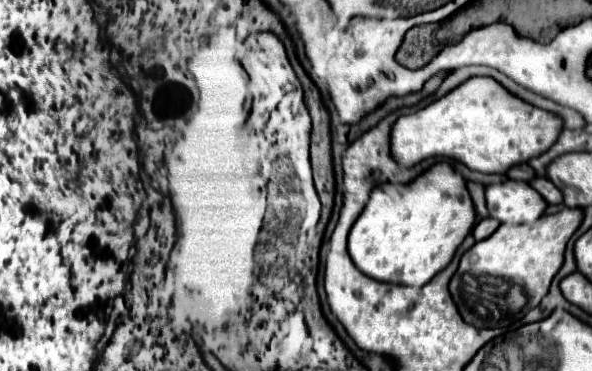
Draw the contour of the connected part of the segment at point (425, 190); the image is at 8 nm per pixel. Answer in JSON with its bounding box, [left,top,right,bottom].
[349,161,477,287]

